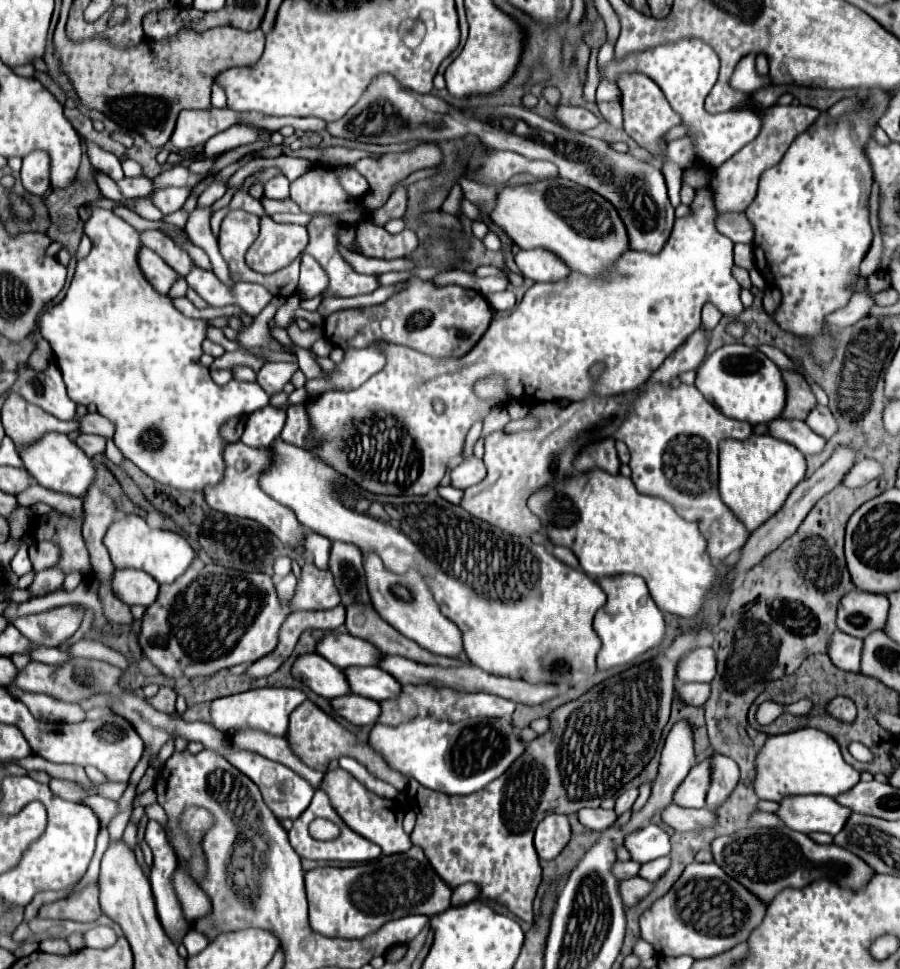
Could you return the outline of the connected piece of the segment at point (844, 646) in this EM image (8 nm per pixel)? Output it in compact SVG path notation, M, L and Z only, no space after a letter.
M832 633L832 641L828 641L828 657L838 669L844 671L860 671L860 653L862 641L856 637L848 637L846 633Z

